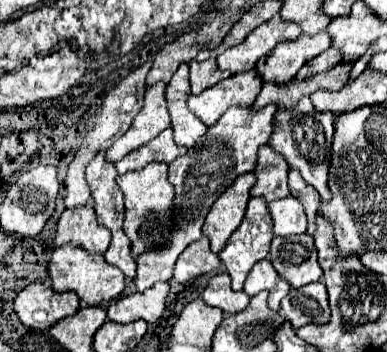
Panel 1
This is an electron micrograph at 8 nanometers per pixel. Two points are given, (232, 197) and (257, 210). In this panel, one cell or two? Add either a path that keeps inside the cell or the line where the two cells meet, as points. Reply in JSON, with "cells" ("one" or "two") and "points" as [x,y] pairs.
{"cells":"two","points":[[217,254],[225,247],[231,234],[241,225],[250,197]]}

